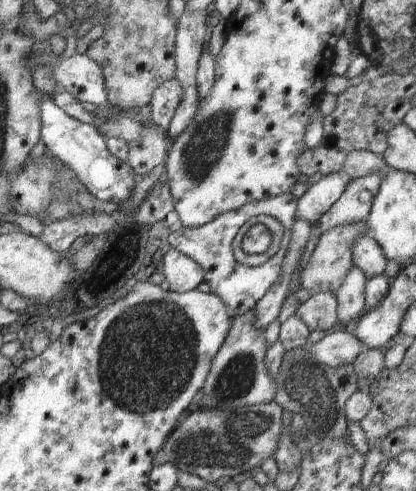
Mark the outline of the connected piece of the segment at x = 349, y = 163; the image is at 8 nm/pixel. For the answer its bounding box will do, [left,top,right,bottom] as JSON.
[341,150,394,180]

